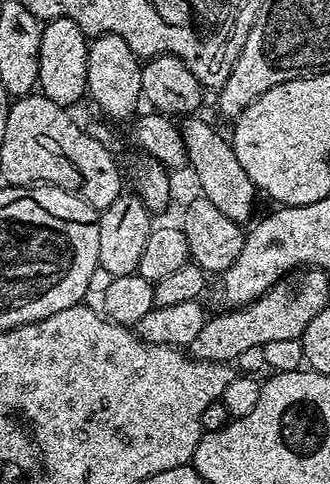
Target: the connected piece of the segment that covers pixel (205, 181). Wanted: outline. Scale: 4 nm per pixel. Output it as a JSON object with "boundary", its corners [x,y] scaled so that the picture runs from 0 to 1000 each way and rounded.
{"boundary":[[[567,240],[548,252],[567,343],[591,357],[591,376],[603,382],[600,399],[627,409],[633,421],[648,421],[679,446],[694,446],[694,455],[727,463],[758,461],[779,407],[773,382],[755,374],[742,347],[730,347],[730,331],[718,331],[718,314],[697,291],[679,279],[673,285],[621,246],[603,242]]]}

